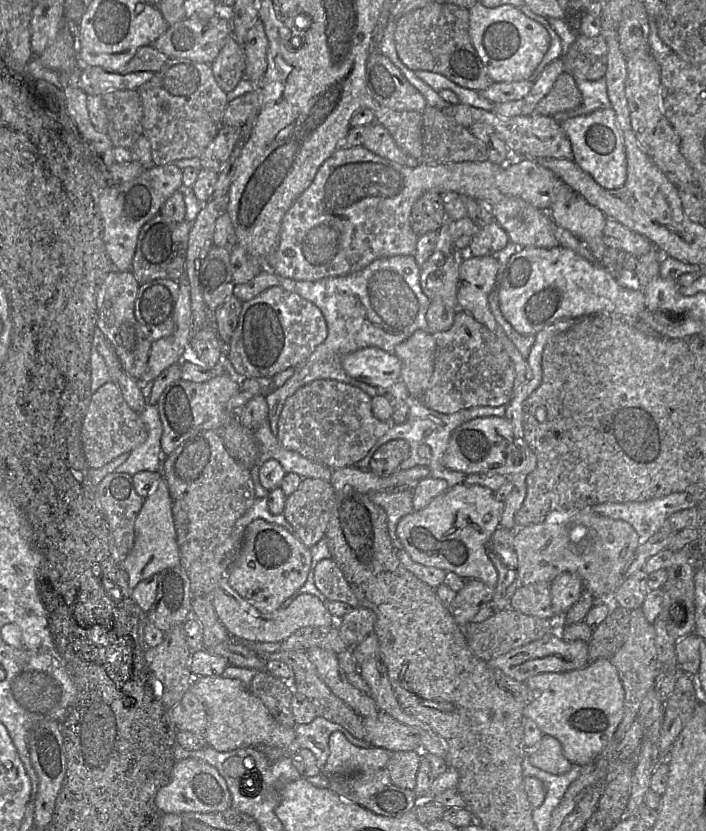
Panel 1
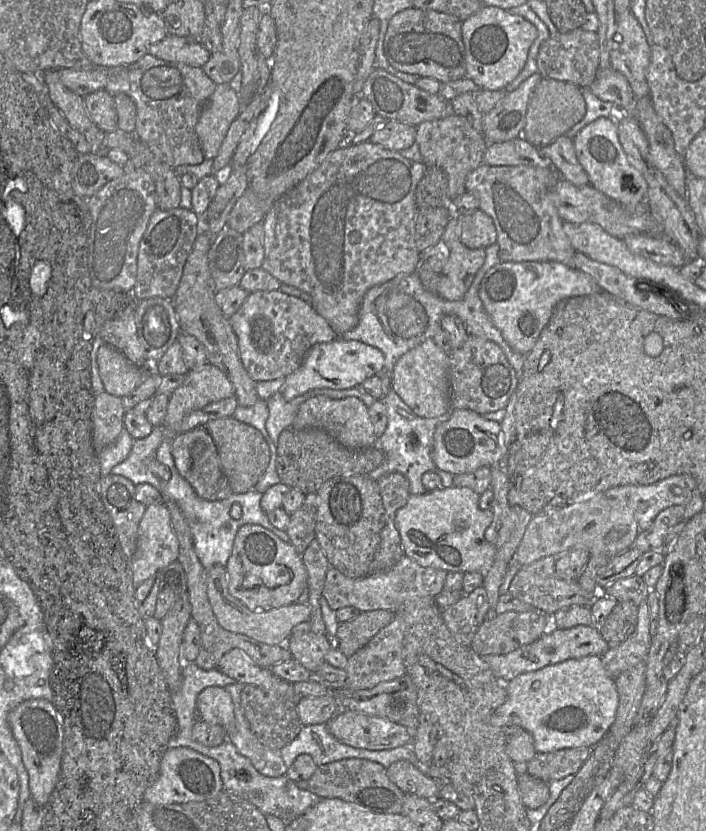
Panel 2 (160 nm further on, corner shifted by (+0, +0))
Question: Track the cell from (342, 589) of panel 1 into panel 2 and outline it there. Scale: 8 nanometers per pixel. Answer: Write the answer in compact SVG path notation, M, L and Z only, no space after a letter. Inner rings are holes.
M405 554L390 570L375 576L351 578L331 566L326 573L323 597L335 611L350 606L361 612L384 609L395 613L410 600L436 597L444 589L447 574L442 569L420 566Z

